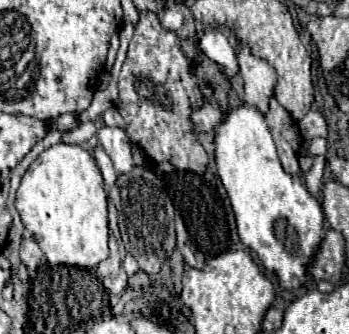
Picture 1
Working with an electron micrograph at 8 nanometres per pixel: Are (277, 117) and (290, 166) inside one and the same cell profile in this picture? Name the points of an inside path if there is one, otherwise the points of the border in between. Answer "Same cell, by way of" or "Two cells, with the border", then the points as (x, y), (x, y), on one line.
Same cell, by way of (278, 138)

